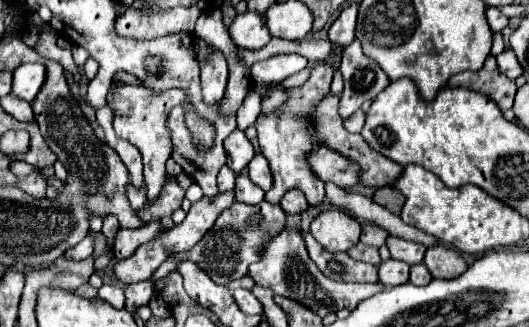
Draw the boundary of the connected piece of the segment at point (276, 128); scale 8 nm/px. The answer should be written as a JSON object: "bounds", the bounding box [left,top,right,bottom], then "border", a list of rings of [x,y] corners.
{"bounds":[256,63,334,205],"border":[[[328,63],[314,65],[310,79],[302,87],[294,87],[288,91],[288,101],[282,105],[282,111],[276,111],[268,117],[258,117],[256,121],[260,149],[262,149],[262,155],[270,163],[272,177],[274,177],[274,185],[264,197],[272,205],[278,205],[282,195],[286,195],[286,191],[290,189],[302,191],[310,205],[320,205],[324,199],[324,183],[310,171],[308,161],[306,161],[306,153],[310,153],[310,149],[318,145],[308,117],[314,111],[316,103],[330,91],[332,73],[334,69]]]}

